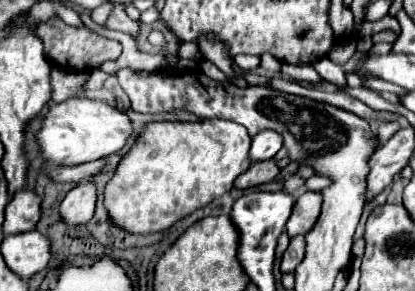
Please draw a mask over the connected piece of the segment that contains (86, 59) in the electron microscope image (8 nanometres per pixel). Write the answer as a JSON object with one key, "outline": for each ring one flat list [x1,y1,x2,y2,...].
{"outline":[[50,18,46,22,36,24,36,28,32,28,34,34,42,40,44,44,44,56,52,66,60,66,60,70,70,70,70,72,90,72,94,68,98,68,102,62,106,60,116,60,120,56,120,42,116,40,108,40,100,34,94,34,92,30,88,30,86,26,76,28,76,26,68,26,64,20,60,18]]}

